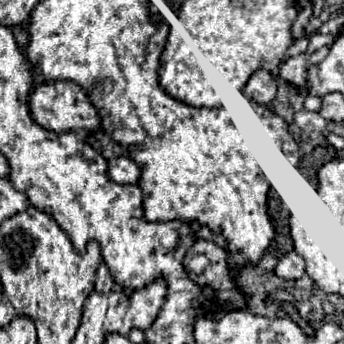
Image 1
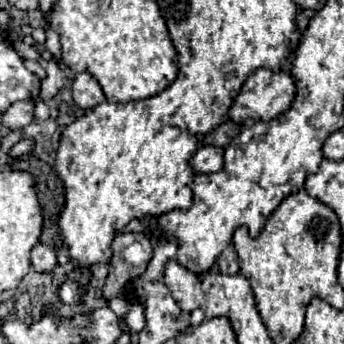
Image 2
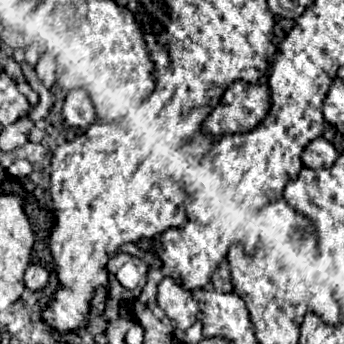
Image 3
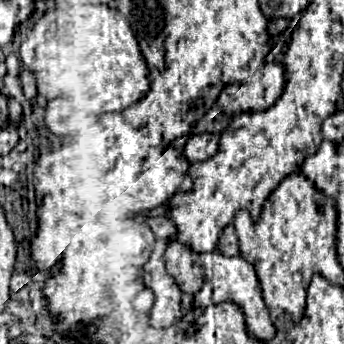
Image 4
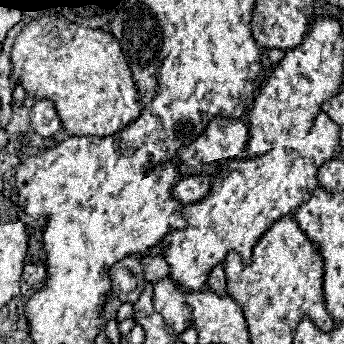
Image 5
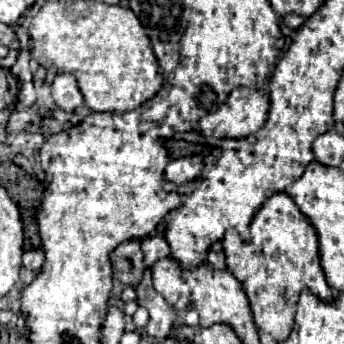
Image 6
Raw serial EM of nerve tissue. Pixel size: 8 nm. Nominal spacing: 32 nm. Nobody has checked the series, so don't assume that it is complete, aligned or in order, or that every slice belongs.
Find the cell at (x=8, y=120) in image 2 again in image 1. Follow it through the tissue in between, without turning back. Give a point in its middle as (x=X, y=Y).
(x=333, y=108)

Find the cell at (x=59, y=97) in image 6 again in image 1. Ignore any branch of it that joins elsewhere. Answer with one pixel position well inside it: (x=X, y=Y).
(x=260, y=89)

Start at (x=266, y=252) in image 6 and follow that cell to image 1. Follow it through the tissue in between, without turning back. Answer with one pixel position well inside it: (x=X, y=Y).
(x=43, y=277)

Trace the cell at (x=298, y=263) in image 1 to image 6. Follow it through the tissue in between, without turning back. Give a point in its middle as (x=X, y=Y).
(x=33, y=260)

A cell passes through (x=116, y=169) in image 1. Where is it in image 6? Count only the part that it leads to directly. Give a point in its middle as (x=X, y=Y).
(x=186, y=170)

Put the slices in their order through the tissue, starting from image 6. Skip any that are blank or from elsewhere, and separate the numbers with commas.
6, 5, 4, 3, 2, 1

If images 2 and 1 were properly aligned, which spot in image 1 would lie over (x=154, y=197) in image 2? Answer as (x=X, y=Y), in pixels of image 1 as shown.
(x=181, y=206)

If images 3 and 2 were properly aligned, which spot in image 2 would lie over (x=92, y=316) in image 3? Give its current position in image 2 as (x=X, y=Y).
(x=97, y=295)

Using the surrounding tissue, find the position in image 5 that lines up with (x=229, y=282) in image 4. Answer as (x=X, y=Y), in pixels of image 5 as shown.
(x=217, y=324)

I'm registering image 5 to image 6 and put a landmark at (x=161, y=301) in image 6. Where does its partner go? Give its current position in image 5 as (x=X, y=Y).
(x=160, y=319)

